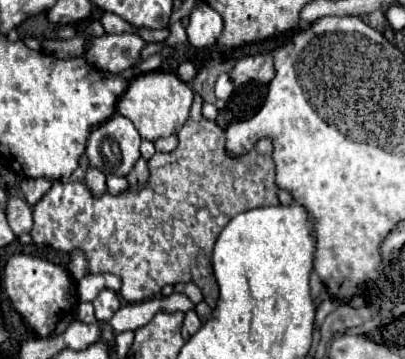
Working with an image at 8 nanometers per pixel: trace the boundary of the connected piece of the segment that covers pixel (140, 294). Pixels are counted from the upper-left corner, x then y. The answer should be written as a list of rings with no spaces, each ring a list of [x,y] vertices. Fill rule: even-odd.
[[[195,95],[191,115],[183,129],[179,131],[179,147],[173,153],[155,153],[149,159],[151,177],[149,183],[141,191],[123,191],[119,197],[113,197],[105,193],[103,197],[95,199],[87,191],[85,183],[61,183],[55,181],[51,189],[39,199],[37,207],[33,207],[33,229],[31,237],[35,245],[49,245],[63,253],[73,253],[75,249],[81,249],[87,259],[87,271],[89,273],[113,273],[121,277],[121,289],[119,295],[129,303],[139,303],[145,299],[151,299],[153,295],[159,295],[165,285],[175,283],[195,283],[201,287],[205,301],[209,307],[217,305],[219,287],[211,269],[211,249],[227,221],[235,217],[235,213],[243,213],[247,209],[263,207],[263,193],[265,193],[265,205],[279,205],[277,199],[277,185],[275,185],[275,163],[273,163],[273,141],[261,139],[247,155],[241,155],[237,159],[229,157],[225,151],[225,131],[213,123],[207,121],[201,115],[203,99],[201,95]],[[207,205],[219,207],[219,217],[213,219],[213,223],[197,223],[195,213]]]

